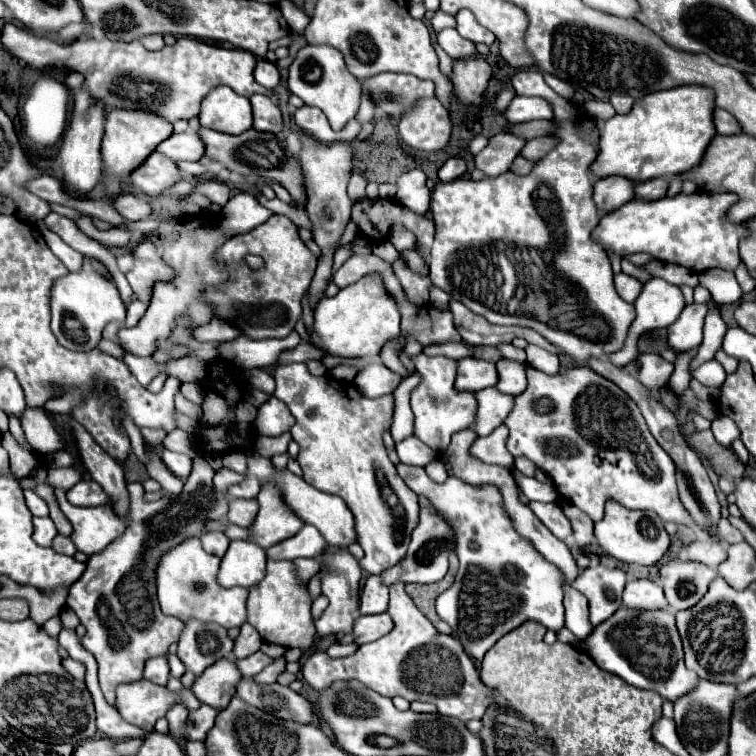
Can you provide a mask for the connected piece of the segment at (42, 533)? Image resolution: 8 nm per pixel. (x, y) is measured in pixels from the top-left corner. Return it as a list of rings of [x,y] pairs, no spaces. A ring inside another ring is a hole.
[[[49,516],[43,518],[33,518],[33,540],[39,546],[51,546],[51,540],[57,536],[55,524]]]

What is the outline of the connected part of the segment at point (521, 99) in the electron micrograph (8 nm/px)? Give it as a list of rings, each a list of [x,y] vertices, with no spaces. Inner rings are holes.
[[[515,96],[505,112],[507,122],[517,124],[517,122],[531,122],[537,120],[535,116],[541,116],[541,120],[551,120],[553,112],[551,106],[543,98],[525,98],[525,96]]]

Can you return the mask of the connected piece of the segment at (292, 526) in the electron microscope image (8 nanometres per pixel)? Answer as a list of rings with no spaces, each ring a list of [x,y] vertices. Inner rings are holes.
[[[263,486],[259,496],[259,512],[249,526],[249,540],[261,548],[269,548],[285,538],[295,536],[303,522],[283,504],[279,492],[273,486]]]

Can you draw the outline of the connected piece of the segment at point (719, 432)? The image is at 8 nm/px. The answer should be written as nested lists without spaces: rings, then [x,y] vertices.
[[[727,416],[715,418],[715,420],[711,422],[711,432],[713,432],[715,440],[717,440],[721,446],[729,446],[735,438],[739,438],[737,426],[735,426],[733,420],[727,418]]]

